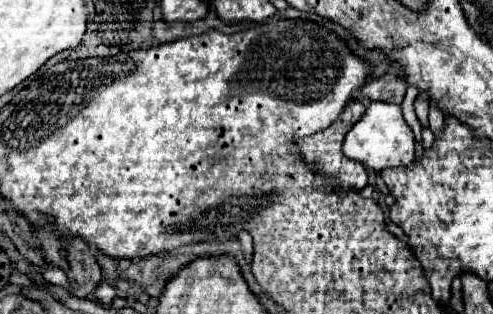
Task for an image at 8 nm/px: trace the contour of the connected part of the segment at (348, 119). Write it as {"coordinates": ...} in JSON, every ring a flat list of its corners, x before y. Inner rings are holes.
{"coordinates":[[350,101,350,103,346,105,346,109,340,113,338,121,334,121,328,129,318,131,318,133,314,133,314,135,310,135,310,137,300,139,300,151,302,151,304,161,310,163,310,165,322,167,330,177,334,177,336,181,340,181,342,191,346,191,346,189,350,189,350,187,364,189,364,187,368,185,366,167,364,167,362,163,358,163,358,161,352,161,352,159,344,157,344,153,342,153,342,141,344,141,346,133,348,133,348,131,354,127,354,123,364,115,364,111,366,111,366,107,364,107,360,101]]}

